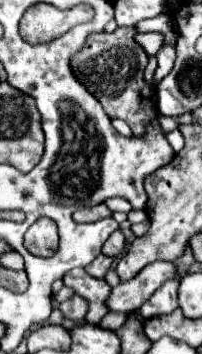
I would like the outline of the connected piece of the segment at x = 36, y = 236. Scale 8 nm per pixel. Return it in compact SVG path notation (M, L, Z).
M47 217L36 219L26 231L24 245L38 257L50 257L58 249L59 235L56 223Z

